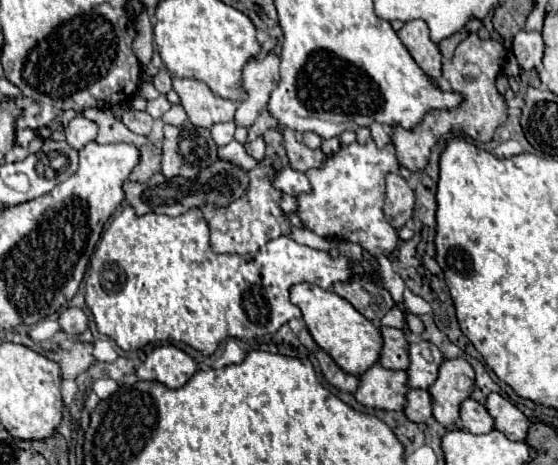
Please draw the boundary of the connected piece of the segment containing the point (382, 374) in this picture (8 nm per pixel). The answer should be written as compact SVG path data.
M375 363L359 377L355 399L365 407L399 411L407 403L407 391L407 371L389 371Z

